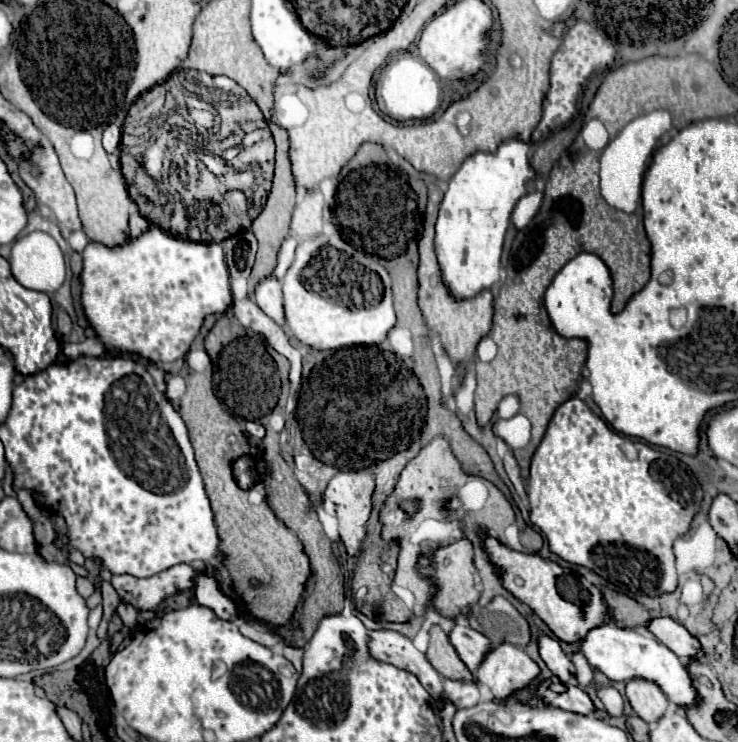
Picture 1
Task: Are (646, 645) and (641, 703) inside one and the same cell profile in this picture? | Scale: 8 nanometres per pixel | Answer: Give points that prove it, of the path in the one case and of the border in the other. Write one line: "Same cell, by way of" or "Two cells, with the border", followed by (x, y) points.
Two cells, with the border (623, 685), (628, 680), (633, 680), (634, 678), (652, 680), (666, 694), (672, 708)

